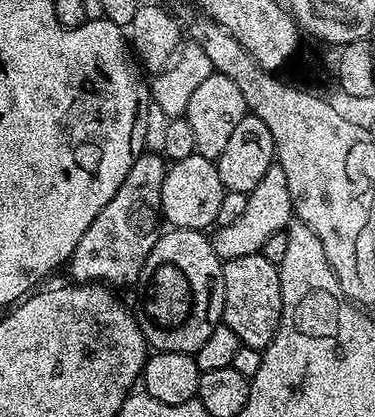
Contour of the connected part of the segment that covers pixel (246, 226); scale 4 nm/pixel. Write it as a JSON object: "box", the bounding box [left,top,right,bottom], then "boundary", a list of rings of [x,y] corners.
{"box":[211,162,293,262],"boundary":[[[276,162],[269,166],[269,170],[265,170],[265,178],[260,184],[247,193],[245,211],[242,212],[241,218],[237,218],[233,226],[218,226],[214,229],[211,245],[215,247],[219,259],[224,262],[233,258],[245,258],[254,252],[262,253],[270,236],[284,231],[292,220],[293,209],[289,186],[285,182],[285,170],[281,170],[281,166]]]}

